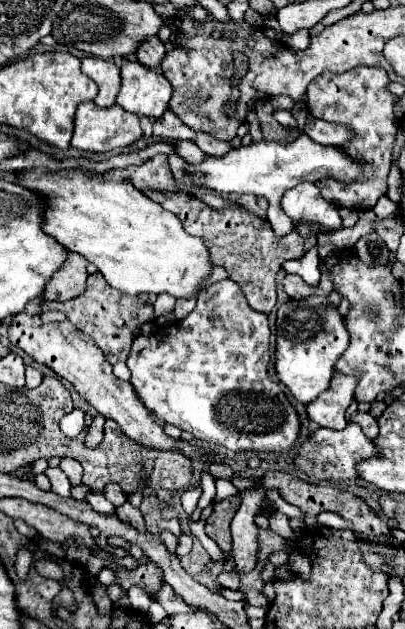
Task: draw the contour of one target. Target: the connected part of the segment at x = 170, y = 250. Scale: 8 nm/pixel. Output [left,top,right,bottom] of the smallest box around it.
[18,168,212,298]

